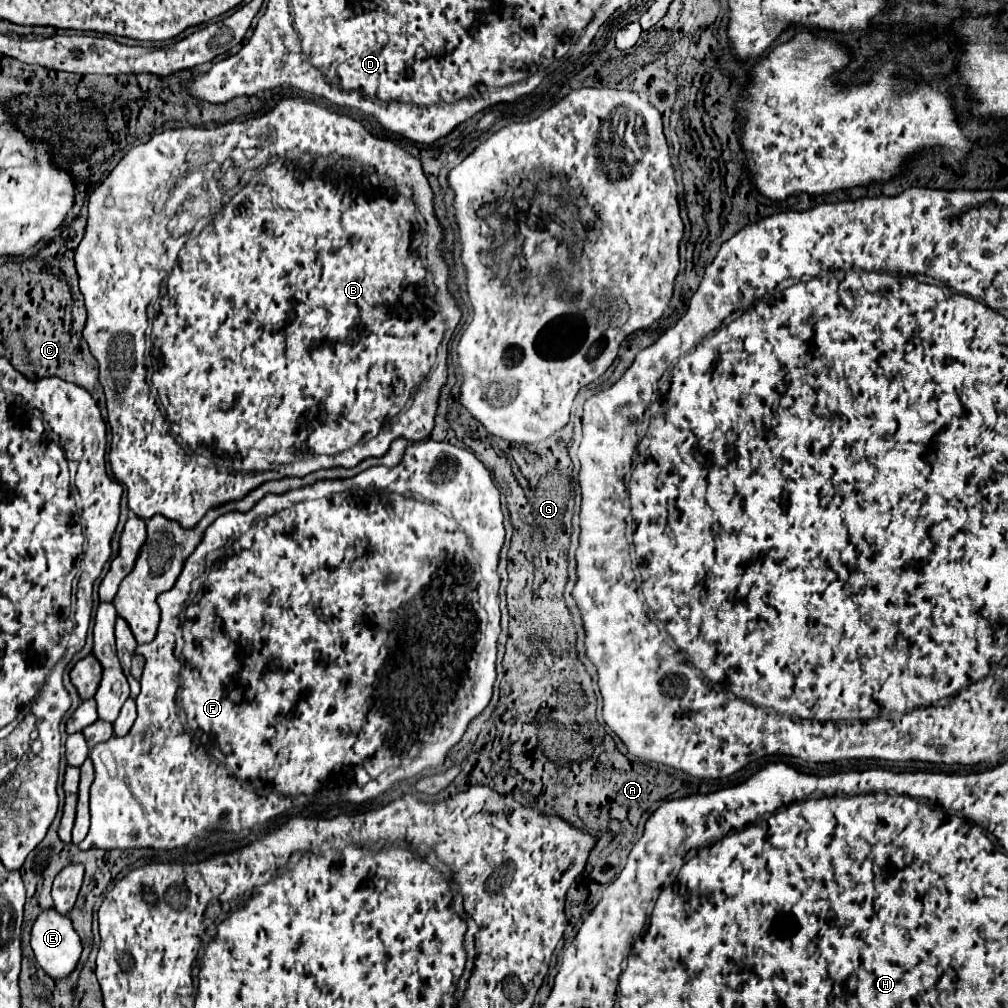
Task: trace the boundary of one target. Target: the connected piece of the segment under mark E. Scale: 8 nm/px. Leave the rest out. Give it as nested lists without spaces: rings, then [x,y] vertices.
[[[54,908],[44,910],[32,926],[32,950],[38,964],[48,976],[68,976],[80,958],[80,936],[72,928],[72,920]]]

